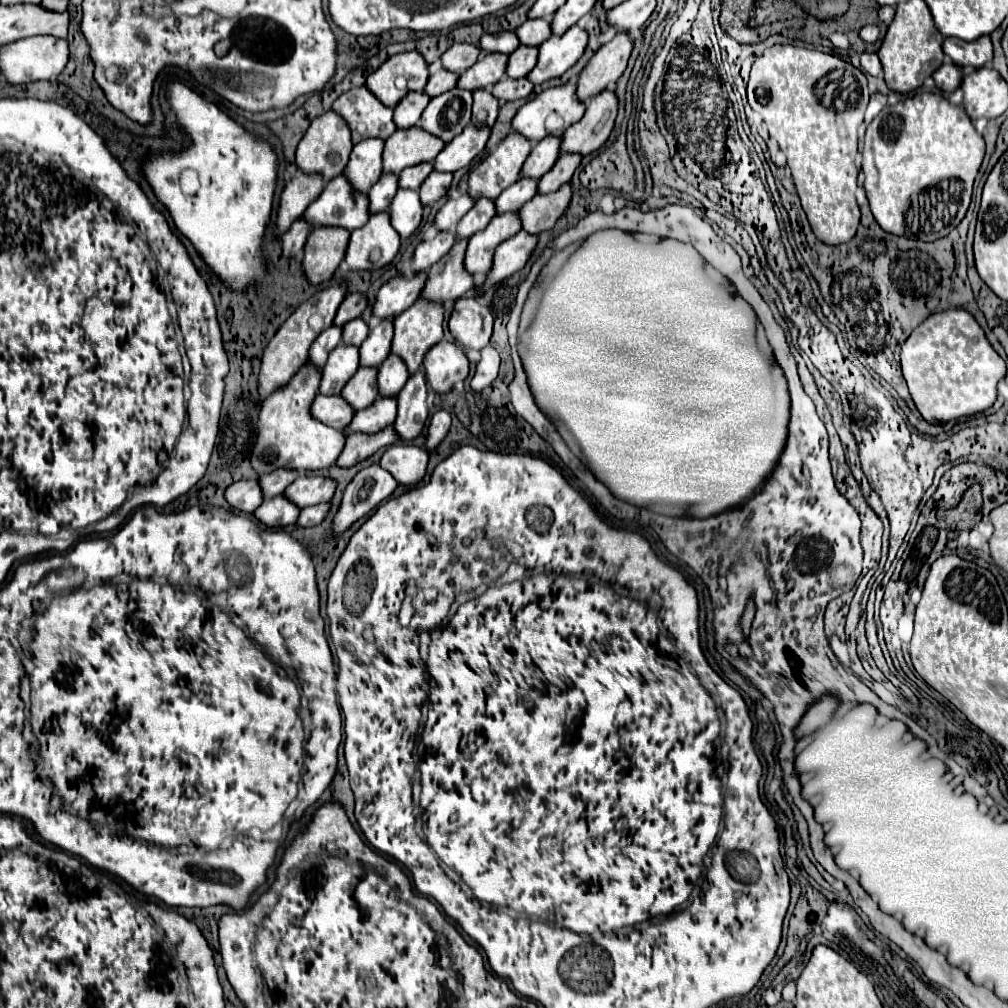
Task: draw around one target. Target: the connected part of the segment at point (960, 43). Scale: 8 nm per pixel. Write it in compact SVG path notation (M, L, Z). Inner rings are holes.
M987 35L971 42L947 37L943 41L943 53L959 67L983 67L993 59L993 45Z

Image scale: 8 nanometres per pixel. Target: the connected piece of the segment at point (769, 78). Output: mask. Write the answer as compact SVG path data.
M773 45L765 49L761 57L755 59L749 85L747 85L747 97L755 111L759 111L769 127L769 135L773 135L781 147L781 151L787 155L787 165L791 167L793 181L803 205L803 211L807 215L807 221L819 241L825 245L841 245L847 243L857 227L859 227L859 207L855 201L855 189L857 189L857 167L855 167L855 155L857 155L857 127L863 123L863 113L867 107L865 99L859 99L859 107L853 107L851 111L827 111L815 95L815 83L827 75L827 71L835 71L835 67L845 67L847 63L831 53L823 53L817 49L805 49L805 47L793 47L793 45Z

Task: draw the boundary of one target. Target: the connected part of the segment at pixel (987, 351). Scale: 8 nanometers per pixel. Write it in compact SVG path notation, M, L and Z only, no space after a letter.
M949 309L929 315L919 327L911 331L911 335L901 347L901 371L907 381L911 399L923 419L929 423L947 423L951 419L981 413L995 403L995 387L1005 377L1005 361L995 353L983 329L967 311Z

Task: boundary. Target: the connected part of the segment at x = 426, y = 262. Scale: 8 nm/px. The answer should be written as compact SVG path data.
M437 233L431 241L419 243L415 253L413 253L413 263L411 263L413 273L427 271L443 255L447 255L453 245L455 245L455 239L451 239L451 233Z

